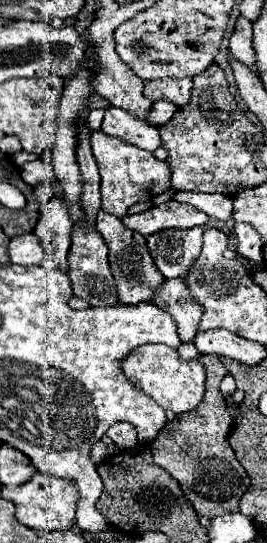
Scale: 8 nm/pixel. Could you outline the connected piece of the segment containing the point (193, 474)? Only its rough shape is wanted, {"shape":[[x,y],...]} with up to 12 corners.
{"shape":[[208,368],[204,404],[152,442],[196,514],[238,512],[250,480],[228,444],[232,418]]}

